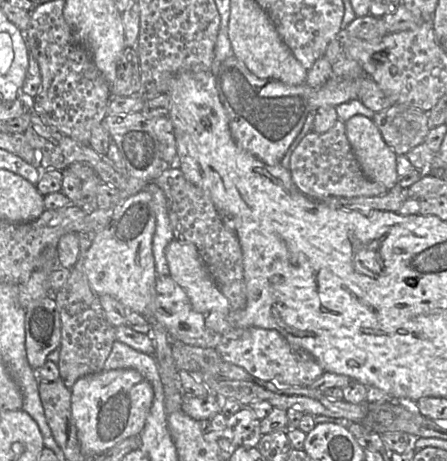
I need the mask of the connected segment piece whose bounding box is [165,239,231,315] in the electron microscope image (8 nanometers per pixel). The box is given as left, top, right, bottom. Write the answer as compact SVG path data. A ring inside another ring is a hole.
M173 239L165 248L165 257L171 278L185 290L196 312L230 312L229 300L217 287L194 244Z

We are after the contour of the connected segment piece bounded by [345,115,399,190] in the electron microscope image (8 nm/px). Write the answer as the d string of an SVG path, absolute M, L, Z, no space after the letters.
M354 115L345 122L346 136L356 159L367 178L383 184L388 190L397 186L397 154L385 143L372 119L363 115Z

